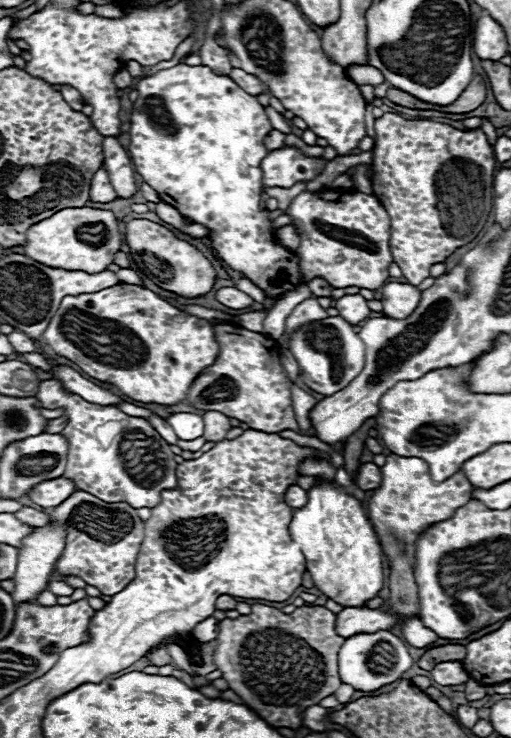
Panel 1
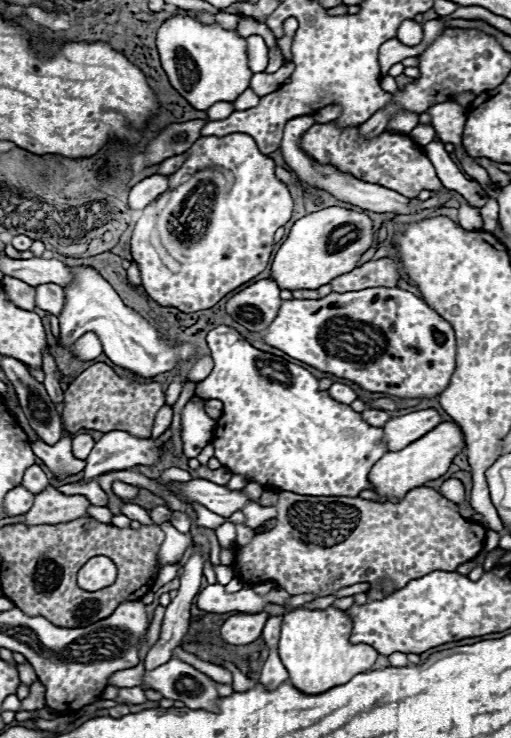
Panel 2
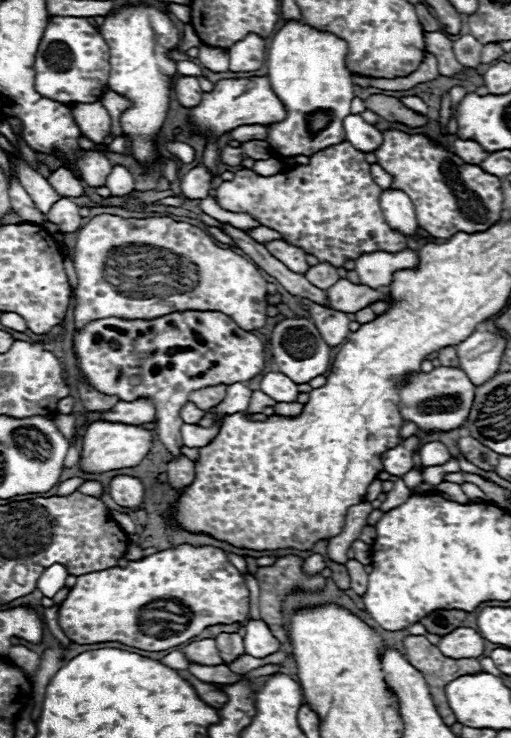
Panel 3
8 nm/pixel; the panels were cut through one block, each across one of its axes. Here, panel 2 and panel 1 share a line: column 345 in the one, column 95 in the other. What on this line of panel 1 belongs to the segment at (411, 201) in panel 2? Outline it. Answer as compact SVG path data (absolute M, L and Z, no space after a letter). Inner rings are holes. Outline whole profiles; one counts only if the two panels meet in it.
M100 168L92 178L90 200L92 202L112 202L114 198L116 198L116 192L108 180L108 172L104 168Z

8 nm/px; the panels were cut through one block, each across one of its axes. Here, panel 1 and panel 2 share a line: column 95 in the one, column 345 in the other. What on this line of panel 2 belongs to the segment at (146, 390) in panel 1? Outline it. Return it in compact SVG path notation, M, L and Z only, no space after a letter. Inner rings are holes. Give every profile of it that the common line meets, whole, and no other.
M364 288L342 294L332 292L318 300L282 300L278 316L262 332L262 340L322 372L348 378L368 392L384 392L394 398L432 398L440 394L456 366L452 326L424 300L400 288Z

